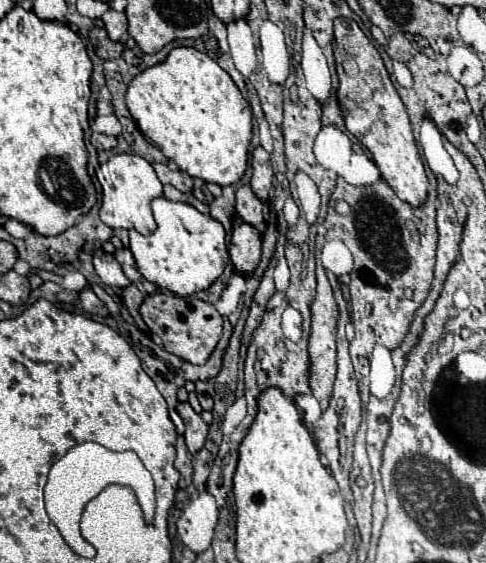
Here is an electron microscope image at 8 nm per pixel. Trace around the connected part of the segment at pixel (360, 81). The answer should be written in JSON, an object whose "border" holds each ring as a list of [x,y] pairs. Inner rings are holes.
{"border":[[[339,16],[333,24],[333,34],[333,54],[339,78],[337,100],[343,110],[345,128],[371,152],[381,178],[385,178],[395,194],[401,200],[419,206],[427,198],[427,174],[413,138],[405,104],[389,80],[383,58],[351,18]]]}

